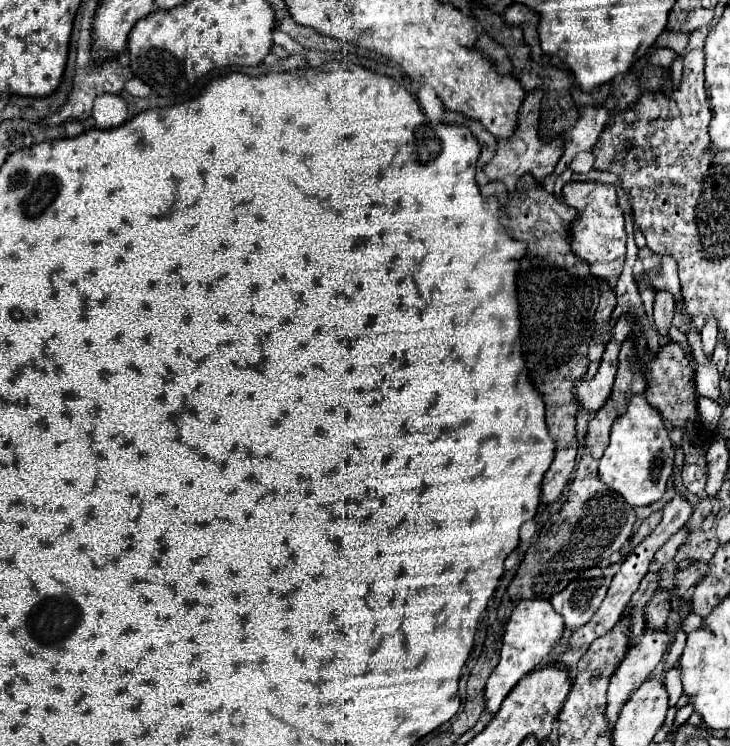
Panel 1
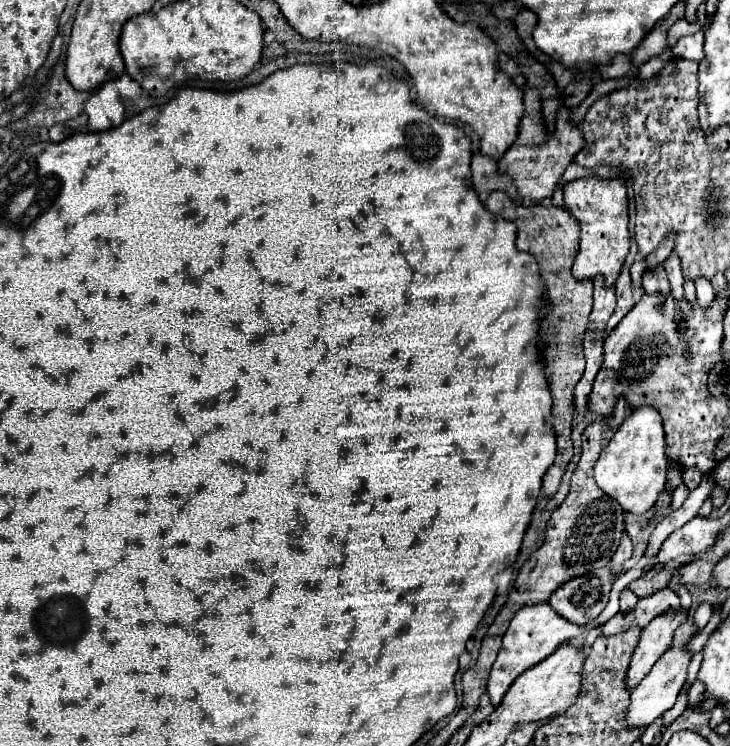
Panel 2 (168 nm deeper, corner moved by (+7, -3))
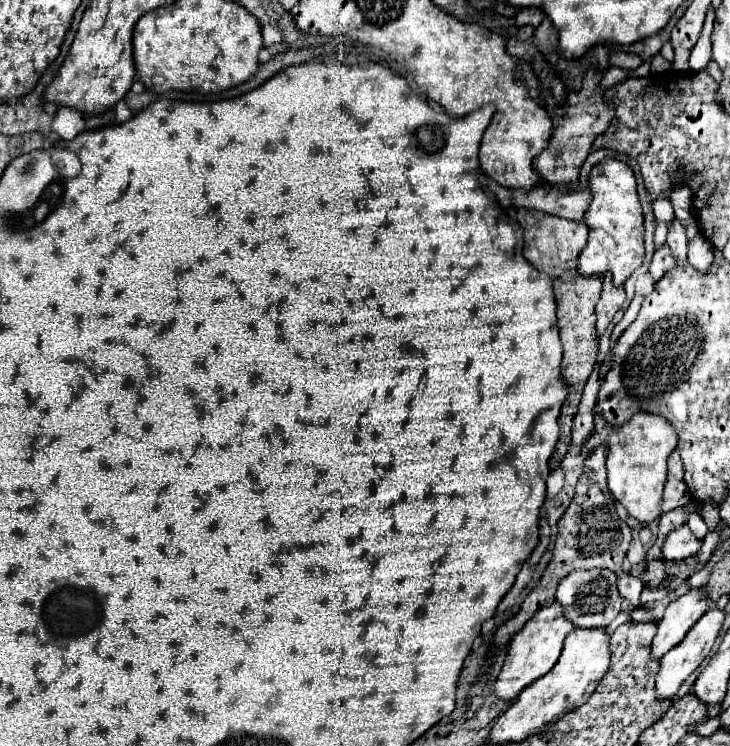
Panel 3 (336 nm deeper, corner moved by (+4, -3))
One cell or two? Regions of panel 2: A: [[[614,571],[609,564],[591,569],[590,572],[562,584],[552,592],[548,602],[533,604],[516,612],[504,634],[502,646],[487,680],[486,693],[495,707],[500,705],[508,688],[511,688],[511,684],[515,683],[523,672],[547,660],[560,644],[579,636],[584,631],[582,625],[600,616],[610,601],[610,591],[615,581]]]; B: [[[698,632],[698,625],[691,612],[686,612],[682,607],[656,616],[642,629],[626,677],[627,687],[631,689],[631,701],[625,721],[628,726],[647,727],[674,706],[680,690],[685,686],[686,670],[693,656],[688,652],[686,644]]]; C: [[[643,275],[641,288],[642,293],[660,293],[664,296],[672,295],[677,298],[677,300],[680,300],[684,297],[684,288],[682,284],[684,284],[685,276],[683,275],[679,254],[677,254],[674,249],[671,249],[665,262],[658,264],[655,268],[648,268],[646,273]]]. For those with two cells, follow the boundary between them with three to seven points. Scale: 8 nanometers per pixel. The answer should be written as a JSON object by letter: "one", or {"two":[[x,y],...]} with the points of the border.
{"A":{"two":[[548,602],[564,618],[581,625]]},"B":{"two":[[690,614],[673,632],[671,642],[643,678],[630,688]]},"C":{"two":[[663,263],[667,279],[671,294]]}}

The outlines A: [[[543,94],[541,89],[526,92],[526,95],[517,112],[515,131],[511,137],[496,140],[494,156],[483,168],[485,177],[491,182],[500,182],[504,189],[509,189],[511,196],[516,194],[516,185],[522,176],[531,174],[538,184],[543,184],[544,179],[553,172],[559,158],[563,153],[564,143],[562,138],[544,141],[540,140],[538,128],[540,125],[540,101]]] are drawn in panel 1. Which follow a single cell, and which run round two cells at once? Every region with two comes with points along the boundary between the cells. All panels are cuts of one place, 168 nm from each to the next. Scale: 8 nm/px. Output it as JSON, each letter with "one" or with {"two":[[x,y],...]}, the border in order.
{"A":"one"}

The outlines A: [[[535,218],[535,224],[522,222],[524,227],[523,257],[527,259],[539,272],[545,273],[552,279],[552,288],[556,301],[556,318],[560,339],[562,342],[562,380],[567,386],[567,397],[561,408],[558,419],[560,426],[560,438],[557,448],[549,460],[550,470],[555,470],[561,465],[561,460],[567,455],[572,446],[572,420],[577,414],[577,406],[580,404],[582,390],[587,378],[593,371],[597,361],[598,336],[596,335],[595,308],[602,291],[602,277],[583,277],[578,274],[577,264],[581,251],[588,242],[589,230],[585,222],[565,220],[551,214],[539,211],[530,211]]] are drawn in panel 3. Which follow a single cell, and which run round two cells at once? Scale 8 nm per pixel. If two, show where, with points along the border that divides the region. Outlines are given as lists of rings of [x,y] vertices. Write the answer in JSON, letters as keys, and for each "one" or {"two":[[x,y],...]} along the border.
{"A":"one"}

